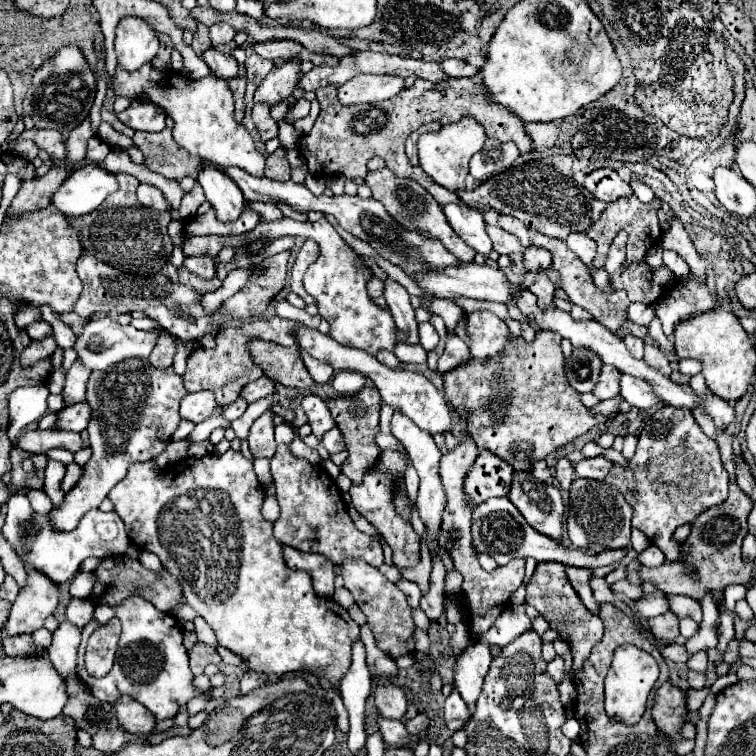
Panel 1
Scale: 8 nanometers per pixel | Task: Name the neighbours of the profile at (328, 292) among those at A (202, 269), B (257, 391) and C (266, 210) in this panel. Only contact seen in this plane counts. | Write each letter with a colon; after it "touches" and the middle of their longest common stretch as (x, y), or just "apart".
A: touches (201, 255)
B: apart
C: touches (271, 221)

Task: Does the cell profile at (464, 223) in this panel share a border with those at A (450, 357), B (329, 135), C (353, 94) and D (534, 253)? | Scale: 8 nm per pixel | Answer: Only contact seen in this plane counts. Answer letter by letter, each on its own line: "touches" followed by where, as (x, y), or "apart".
A: apart
B: touches (452, 203)
C: apart
D: apart

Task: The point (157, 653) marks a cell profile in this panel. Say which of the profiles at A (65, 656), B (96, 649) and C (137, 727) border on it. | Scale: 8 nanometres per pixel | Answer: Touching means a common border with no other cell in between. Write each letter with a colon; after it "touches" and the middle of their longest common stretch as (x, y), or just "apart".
A: touches (76, 654)
B: touches (85, 653)
C: touches (141, 705)

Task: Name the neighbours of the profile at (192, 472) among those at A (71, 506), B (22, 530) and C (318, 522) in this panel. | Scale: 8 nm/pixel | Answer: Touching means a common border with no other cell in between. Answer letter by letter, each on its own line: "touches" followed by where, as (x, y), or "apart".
A: touches (125, 474)
B: touches (124, 525)
C: touches (275, 536)

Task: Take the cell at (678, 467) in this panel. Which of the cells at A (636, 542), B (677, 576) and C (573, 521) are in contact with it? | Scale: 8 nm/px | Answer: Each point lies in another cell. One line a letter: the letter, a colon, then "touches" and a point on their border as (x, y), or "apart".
A: touches (643, 533)
B: touches (714, 505)
C: touches (624, 499)

